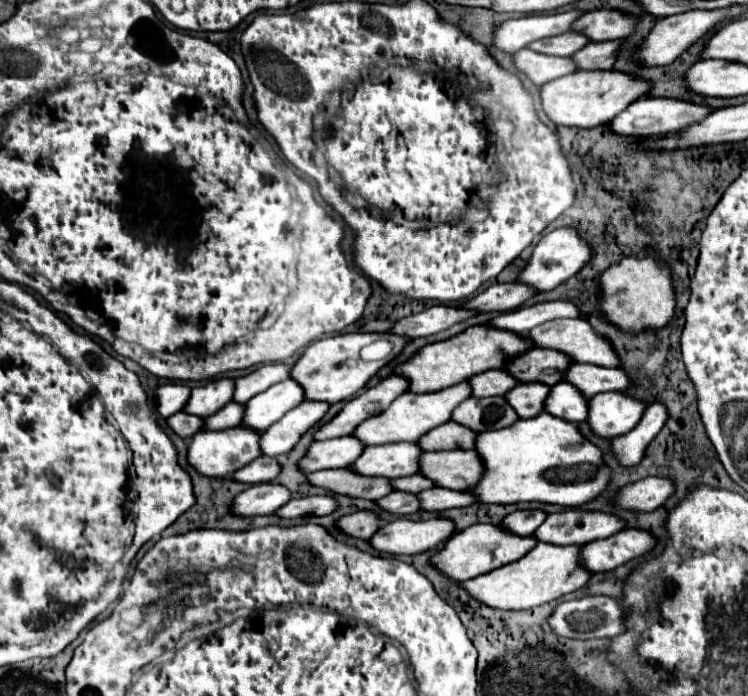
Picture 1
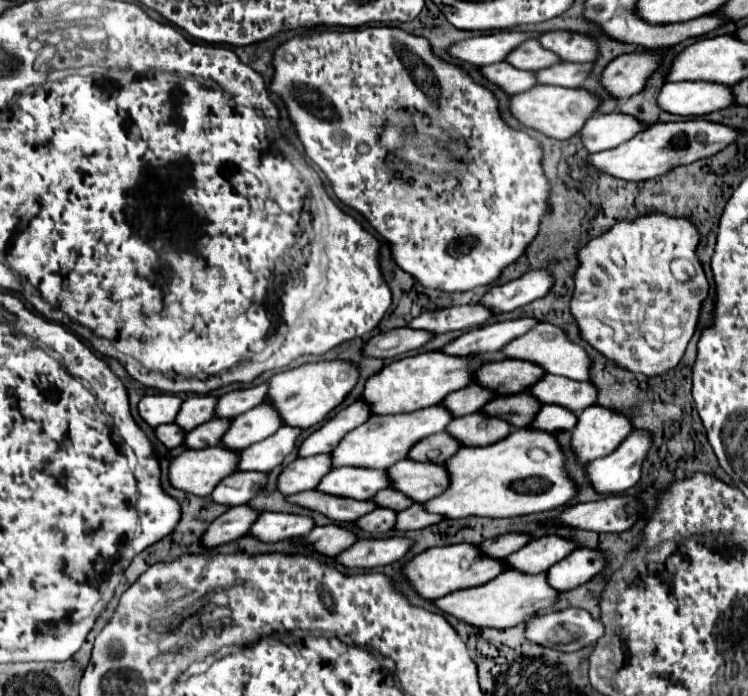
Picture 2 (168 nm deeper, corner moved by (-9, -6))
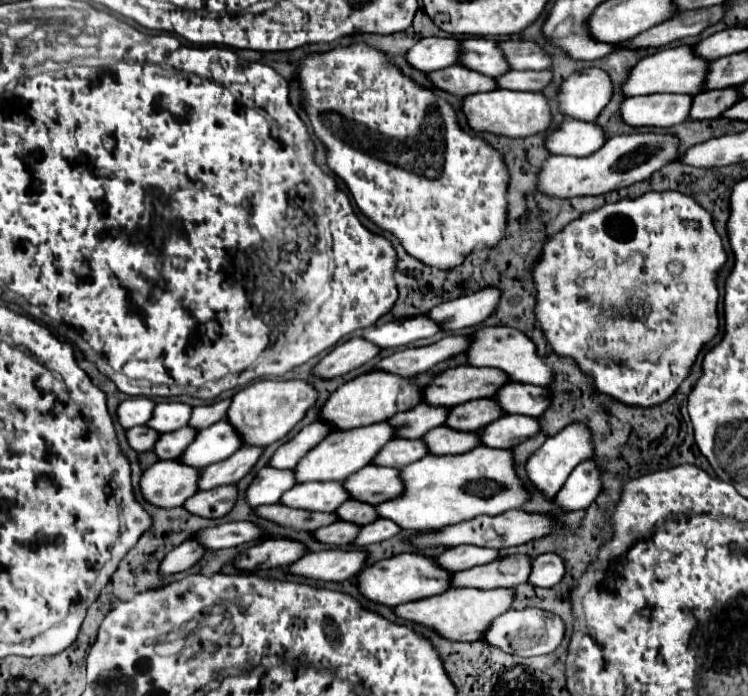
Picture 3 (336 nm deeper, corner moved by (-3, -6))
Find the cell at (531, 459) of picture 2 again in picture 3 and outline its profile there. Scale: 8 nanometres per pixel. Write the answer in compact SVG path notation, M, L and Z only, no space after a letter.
M477 446L475 450L469 450L465 454L447 454L447 456L435 456L429 454L421 458L419 462L413 462L401 470L401 478L405 480L405 492L403 496L383 502L377 508L381 510L381 518L389 518L397 522L401 528L413 528L413 530L437 530L445 528L457 522L465 522L469 518L475 518L479 514L497 516L513 508L521 508L527 500L531 500L531 492L519 480L515 472L515 458L513 450L501 450L501 448L489 448L489 446Z

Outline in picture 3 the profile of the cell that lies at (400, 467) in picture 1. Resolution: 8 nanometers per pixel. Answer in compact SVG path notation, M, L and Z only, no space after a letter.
M303 482L287 490L281 498L285 506L319 512L335 512L345 500L349 500L349 492L343 482Z

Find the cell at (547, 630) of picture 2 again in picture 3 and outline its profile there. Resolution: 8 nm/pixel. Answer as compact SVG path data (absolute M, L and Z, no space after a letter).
M525 608L525 610L509 610L497 622L493 622L489 634L485 634L485 640L491 646L499 646L501 650L517 656L541 656L553 652L565 636L565 624L559 616L553 612L545 612L539 608Z

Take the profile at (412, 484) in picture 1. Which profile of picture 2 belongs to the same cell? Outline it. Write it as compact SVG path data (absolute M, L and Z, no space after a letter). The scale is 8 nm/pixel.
M393 488L379 490L379 494L375 494L375 498L371 498L371 500L373 500L379 508L389 508L389 510L395 510L395 512L401 512L401 510L405 510L407 506L413 504L405 494L399 494L399 492L395 492Z

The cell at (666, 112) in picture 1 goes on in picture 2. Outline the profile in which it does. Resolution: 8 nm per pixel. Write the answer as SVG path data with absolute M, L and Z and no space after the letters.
M621 112L611 114L595 114L585 122L579 136L583 146L589 152L603 152L617 148L619 144L633 138L639 130L645 130L647 126L639 122L637 118Z

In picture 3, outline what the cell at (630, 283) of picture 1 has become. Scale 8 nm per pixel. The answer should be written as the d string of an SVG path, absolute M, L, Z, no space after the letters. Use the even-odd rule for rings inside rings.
M649 192L635 200L619 200L593 214L583 214L565 226L557 238L545 242L541 264L533 270L537 286L537 320L553 352L575 358L583 372L595 378L599 392L625 404L655 406L665 402L679 388L699 348L717 334L719 292L715 276L725 260L727 254L711 222L711 214L691 196L681 192ZM605 256L615 260L603 262L601 258ZM673 260L683 264L681 276L669 274L667 264ZM631 322L633 338L629 338Z

